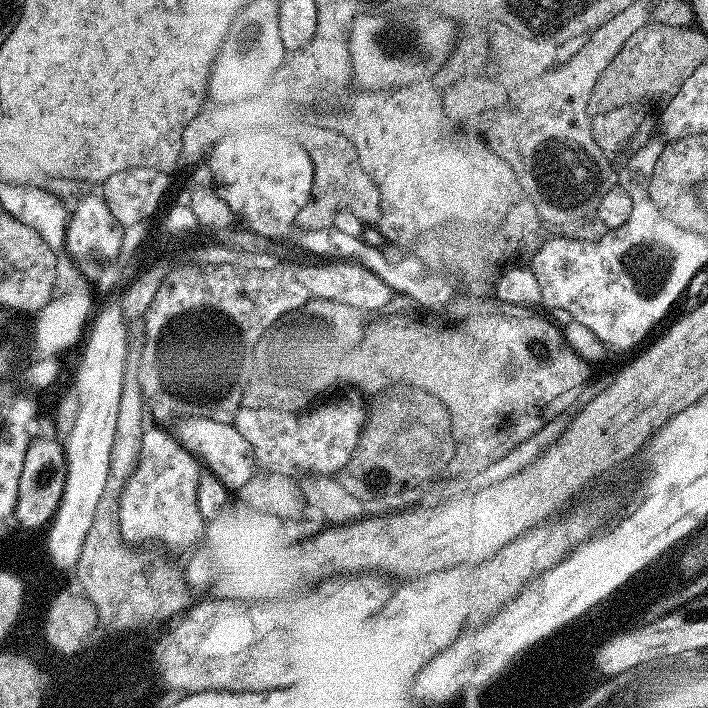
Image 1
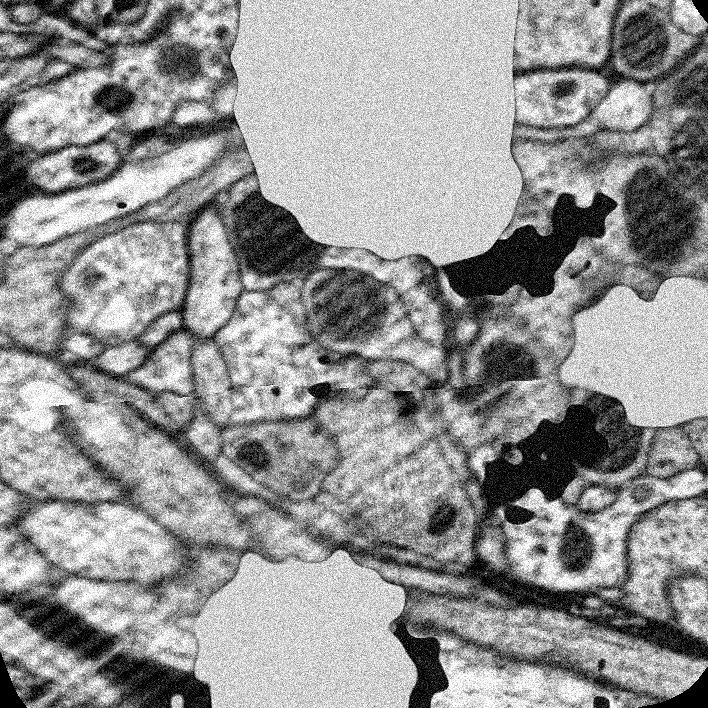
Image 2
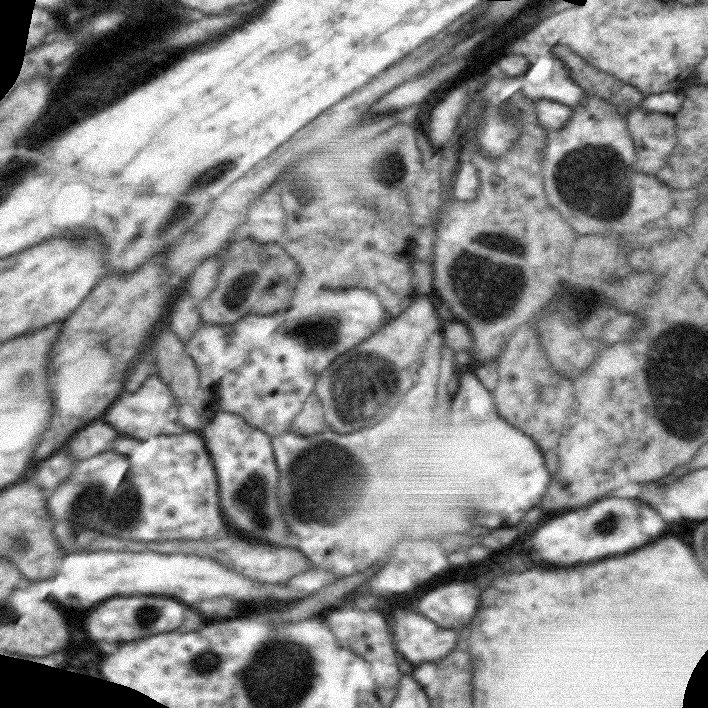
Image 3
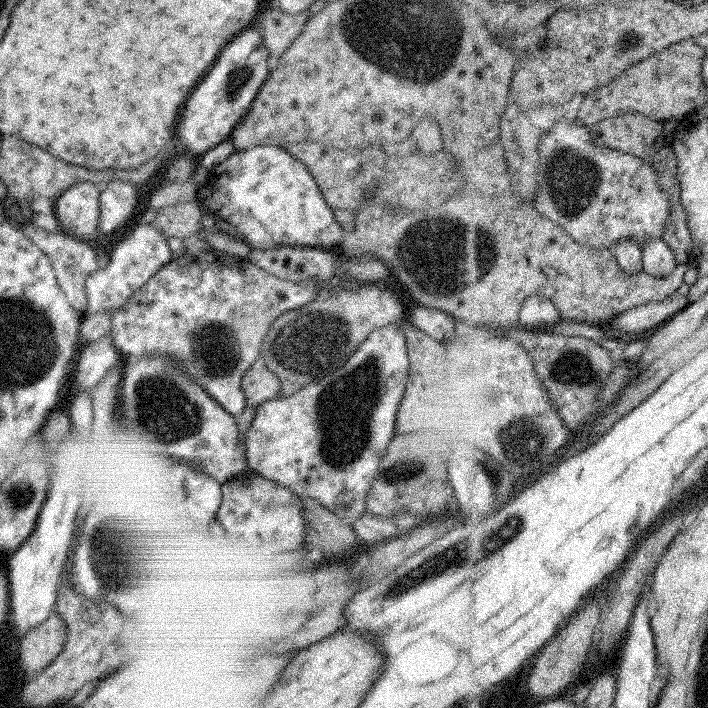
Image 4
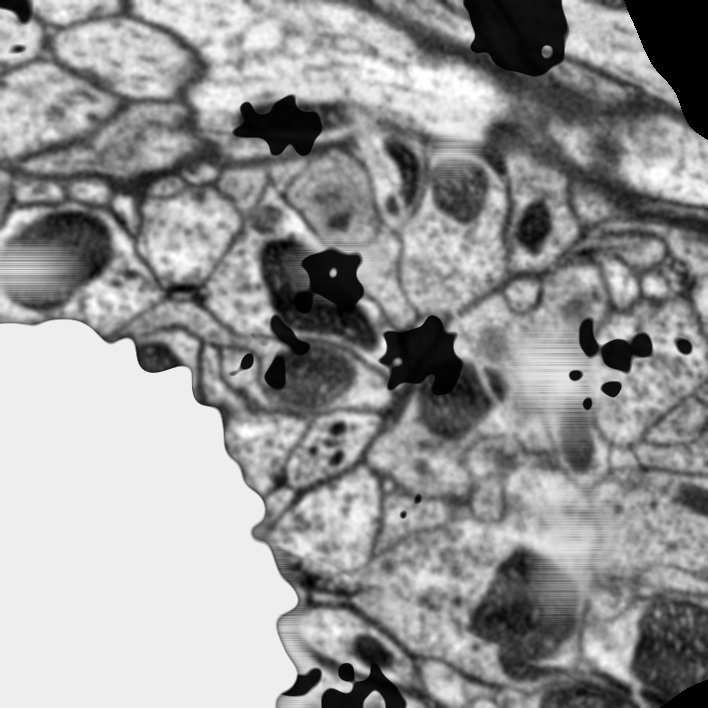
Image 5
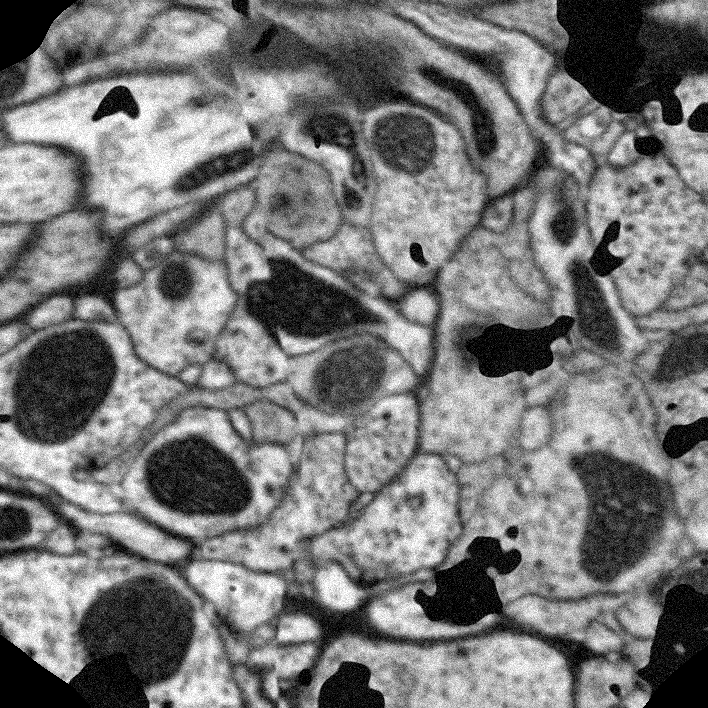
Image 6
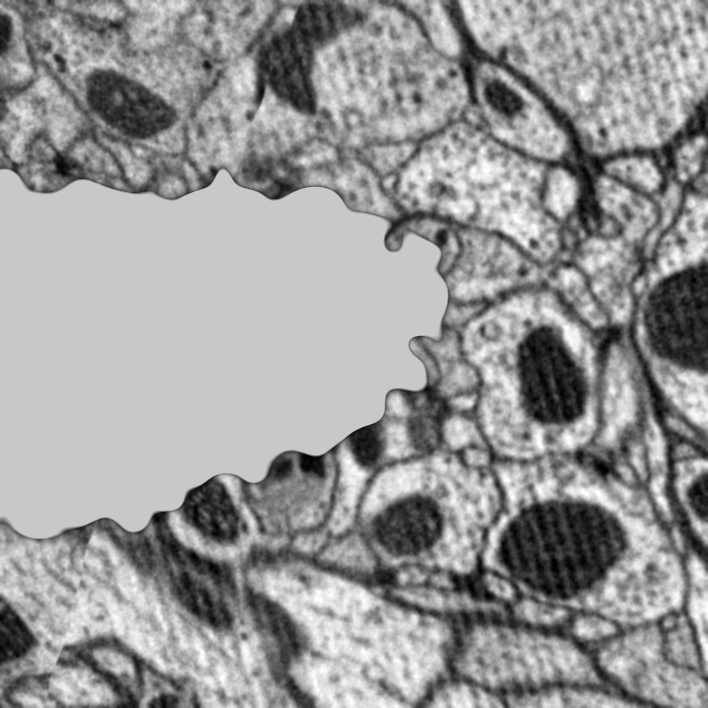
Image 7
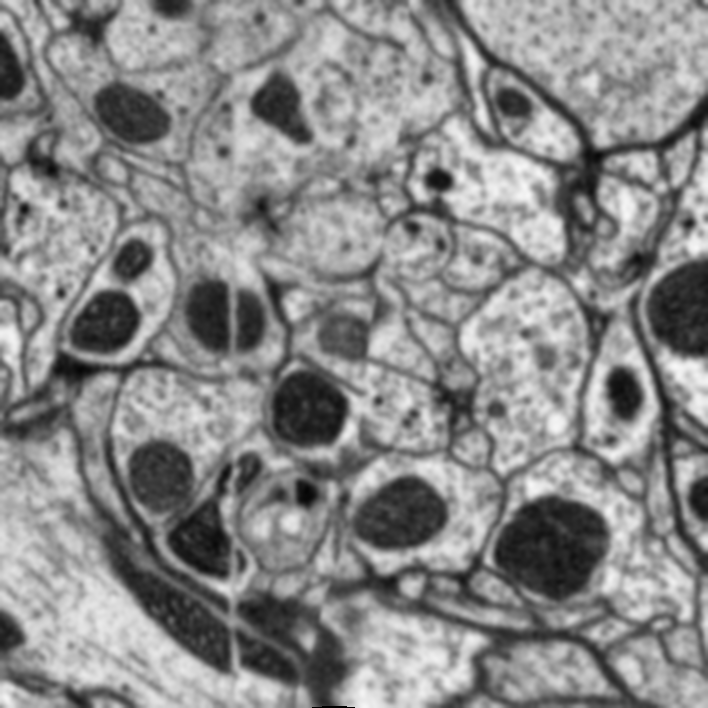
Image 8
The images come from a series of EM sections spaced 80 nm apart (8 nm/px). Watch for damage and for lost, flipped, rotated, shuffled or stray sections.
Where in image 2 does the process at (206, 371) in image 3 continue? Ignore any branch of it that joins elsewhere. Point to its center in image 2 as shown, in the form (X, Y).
(275, 369)

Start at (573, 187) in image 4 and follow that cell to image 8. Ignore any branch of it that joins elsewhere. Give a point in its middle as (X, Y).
(57, 228)

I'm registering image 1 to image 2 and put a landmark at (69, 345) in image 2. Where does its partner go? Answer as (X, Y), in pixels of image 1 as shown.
(177, 597)

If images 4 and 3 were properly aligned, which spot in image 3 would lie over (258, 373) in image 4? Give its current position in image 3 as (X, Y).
(321, 427)

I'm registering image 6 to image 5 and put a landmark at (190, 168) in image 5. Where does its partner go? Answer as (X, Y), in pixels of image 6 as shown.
(150, 255)

